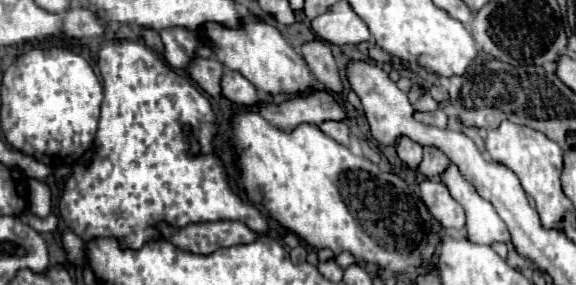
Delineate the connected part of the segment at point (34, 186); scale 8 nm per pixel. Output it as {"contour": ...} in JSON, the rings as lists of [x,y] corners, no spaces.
{"contour":[[[30,180],[28,182],[30,188],[30,212],[38,218],[46,218],[50,214],[50,190],[44,182],[40,180]]]}

